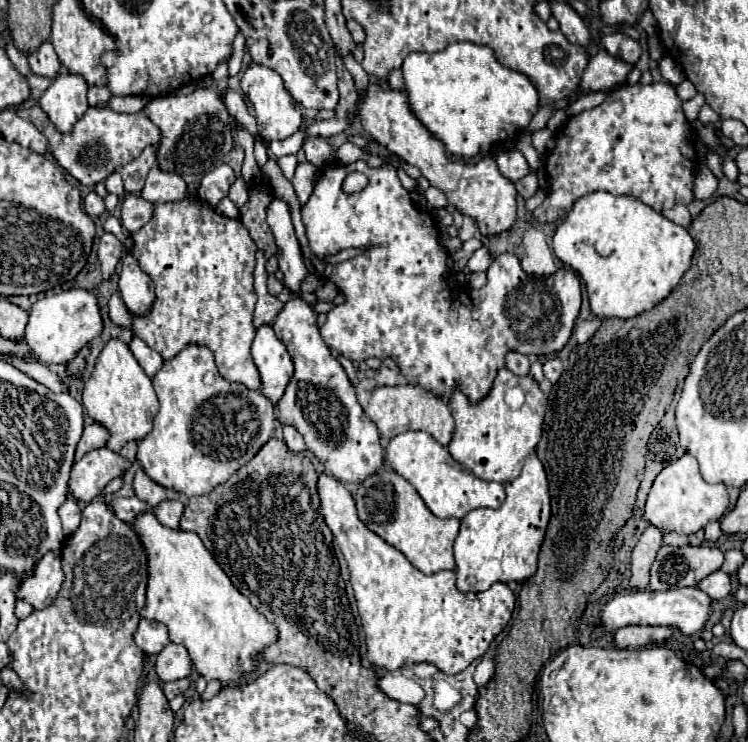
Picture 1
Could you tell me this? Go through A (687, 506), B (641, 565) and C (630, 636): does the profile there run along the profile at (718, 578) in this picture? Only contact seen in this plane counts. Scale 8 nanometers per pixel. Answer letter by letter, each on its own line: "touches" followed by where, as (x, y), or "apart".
A: apart
B: apart
C: apart

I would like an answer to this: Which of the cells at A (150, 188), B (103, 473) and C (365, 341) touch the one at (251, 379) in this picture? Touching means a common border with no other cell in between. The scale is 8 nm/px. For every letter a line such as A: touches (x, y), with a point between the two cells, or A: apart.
A: touches (170, 201)
B: apart
C: apart

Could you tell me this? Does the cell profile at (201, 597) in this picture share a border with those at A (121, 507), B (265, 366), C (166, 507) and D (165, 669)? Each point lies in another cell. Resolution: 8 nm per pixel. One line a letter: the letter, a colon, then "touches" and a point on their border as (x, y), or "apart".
A: touches (139, 514)
B: apart
C: touches (161, 522)
D: touches (185, 649)

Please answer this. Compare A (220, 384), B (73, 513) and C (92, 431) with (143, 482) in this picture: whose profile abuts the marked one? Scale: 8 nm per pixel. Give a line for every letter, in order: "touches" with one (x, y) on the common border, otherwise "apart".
A: touches (159, 483)
B: apart
C: apart

